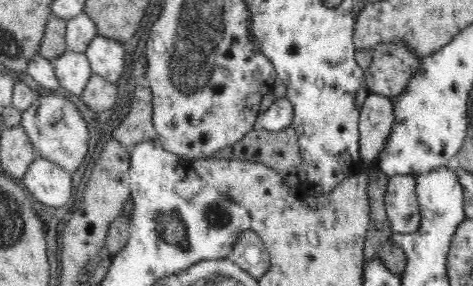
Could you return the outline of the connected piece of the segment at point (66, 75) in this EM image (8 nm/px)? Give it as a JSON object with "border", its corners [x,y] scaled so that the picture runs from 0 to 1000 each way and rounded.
{"border":[[[144,171],[140,185],[131,185],[108,220],[114,231],[116,276],[127,287],[127,301],[135,304],[140,318],[169,336],[197,259],[182,196]]]}

